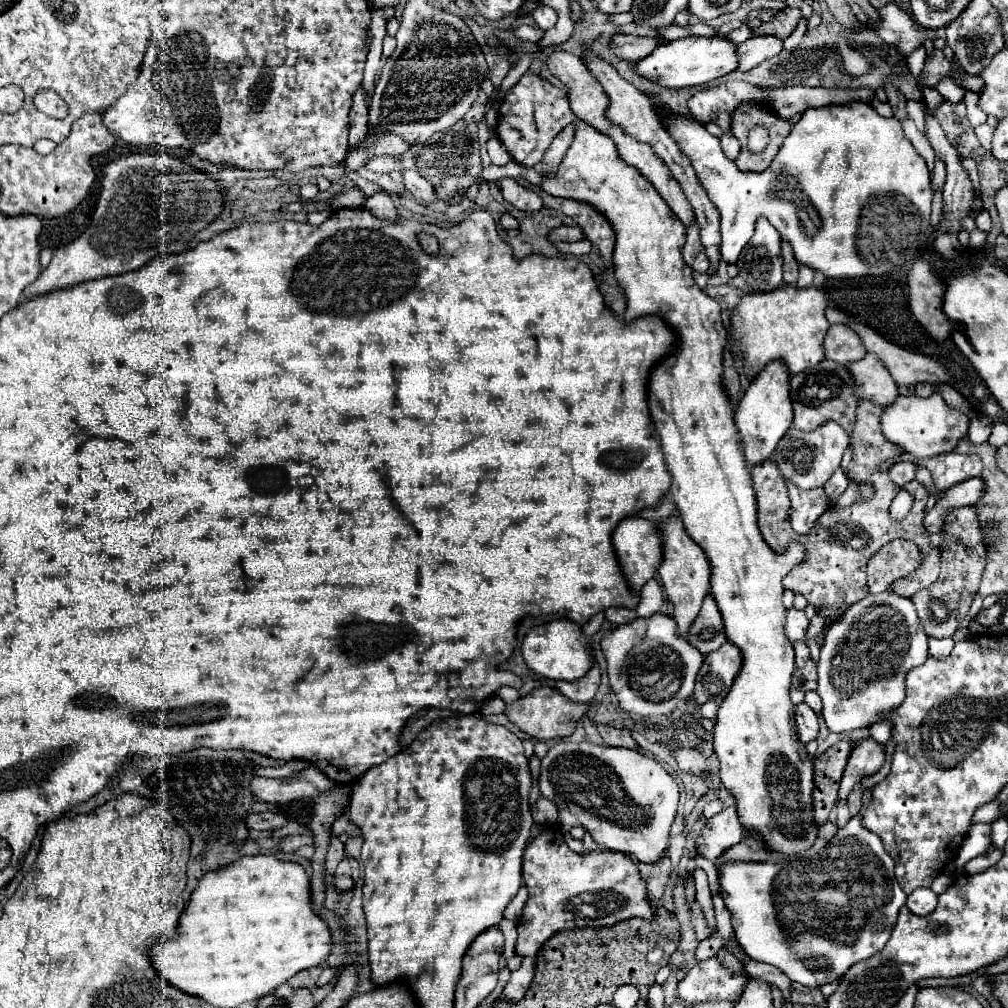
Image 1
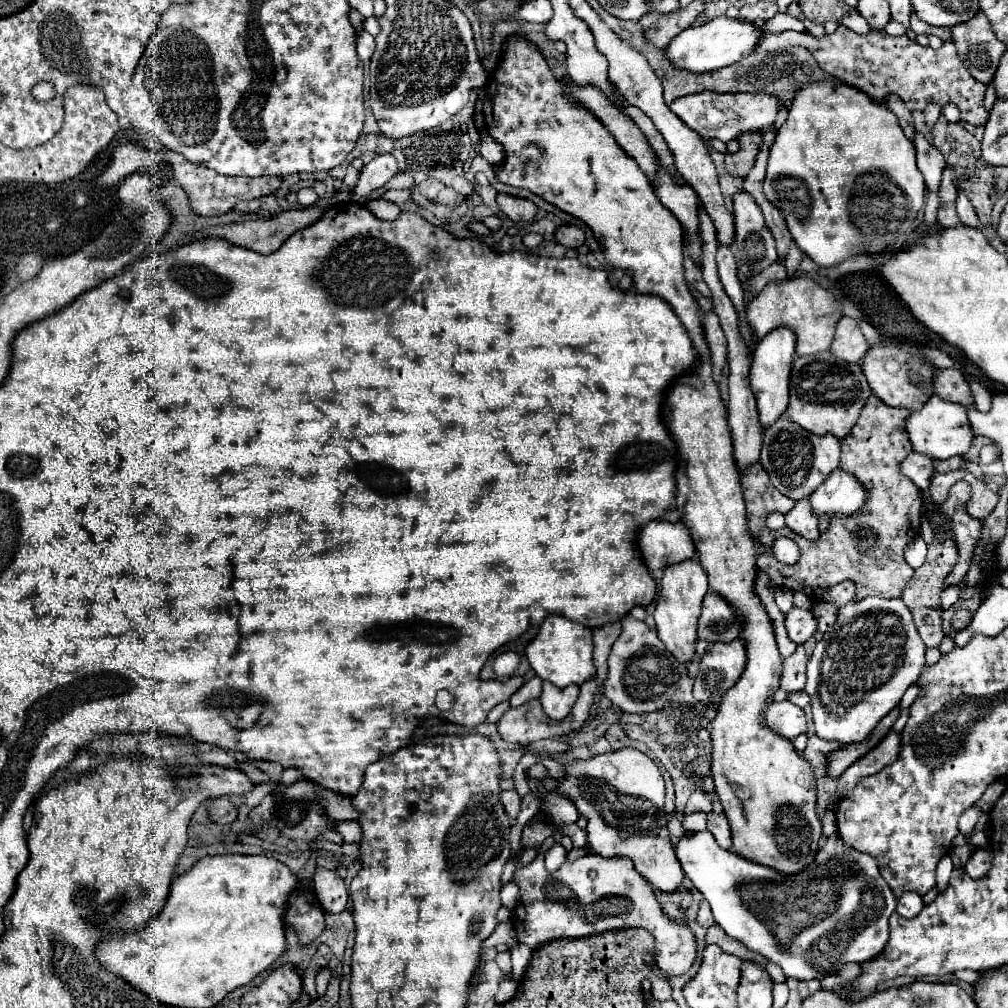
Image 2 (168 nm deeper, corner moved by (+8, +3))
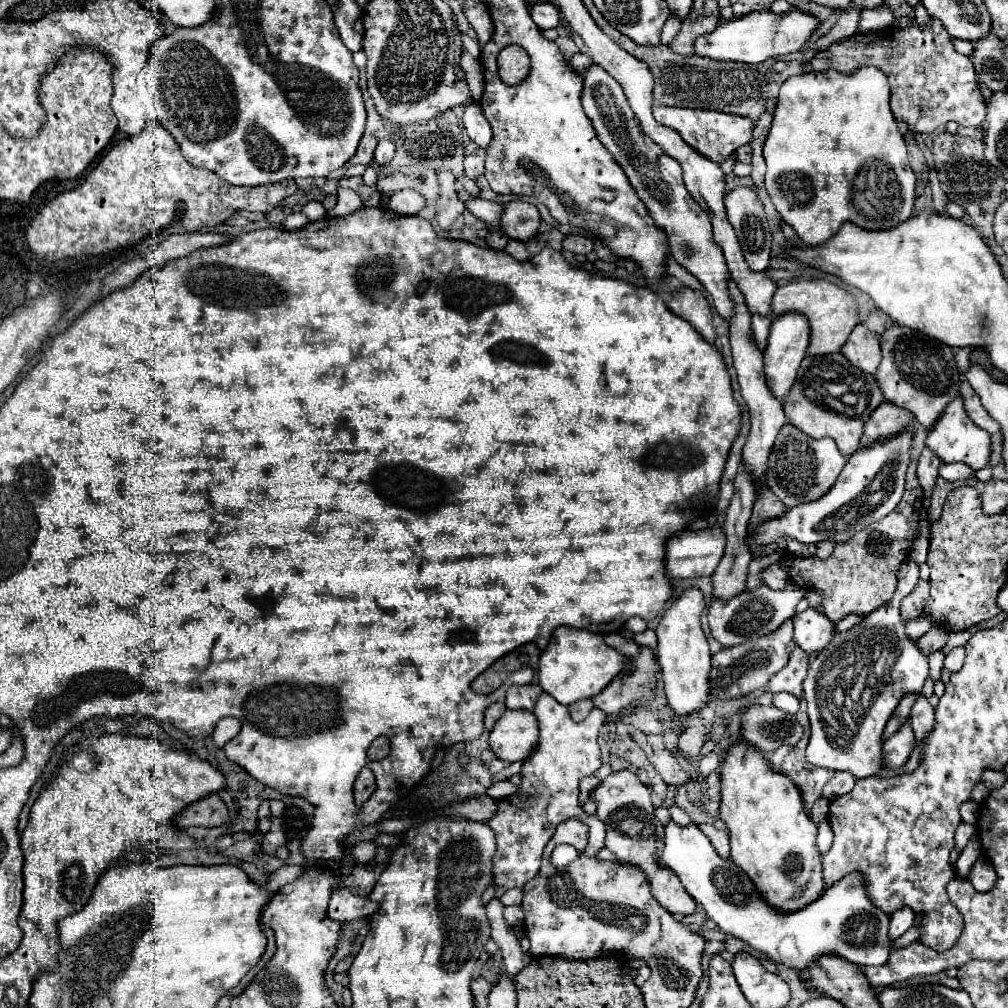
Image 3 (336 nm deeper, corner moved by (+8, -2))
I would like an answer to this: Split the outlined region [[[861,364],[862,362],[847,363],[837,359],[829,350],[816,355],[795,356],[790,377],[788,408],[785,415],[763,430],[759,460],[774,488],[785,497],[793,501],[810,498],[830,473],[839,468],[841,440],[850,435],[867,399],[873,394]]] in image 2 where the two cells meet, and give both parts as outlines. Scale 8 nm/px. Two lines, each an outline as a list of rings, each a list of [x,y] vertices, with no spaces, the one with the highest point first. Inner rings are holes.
[[[829,350],[816,355],[795,356],[785,415],[810,433],[831,433],[838,440],[846,438],[858,421],[867,399],[873,394],[861,364],[862,362],[847,363],[837,359]]]
[[[783,415],[763,430],[760,464],[769,476],[770,482],[782,495],[798,501],[810,495],[824,483],[832,471],[839,468],[841,440],[826,433],[816,435],[799,427],[798,423]]]

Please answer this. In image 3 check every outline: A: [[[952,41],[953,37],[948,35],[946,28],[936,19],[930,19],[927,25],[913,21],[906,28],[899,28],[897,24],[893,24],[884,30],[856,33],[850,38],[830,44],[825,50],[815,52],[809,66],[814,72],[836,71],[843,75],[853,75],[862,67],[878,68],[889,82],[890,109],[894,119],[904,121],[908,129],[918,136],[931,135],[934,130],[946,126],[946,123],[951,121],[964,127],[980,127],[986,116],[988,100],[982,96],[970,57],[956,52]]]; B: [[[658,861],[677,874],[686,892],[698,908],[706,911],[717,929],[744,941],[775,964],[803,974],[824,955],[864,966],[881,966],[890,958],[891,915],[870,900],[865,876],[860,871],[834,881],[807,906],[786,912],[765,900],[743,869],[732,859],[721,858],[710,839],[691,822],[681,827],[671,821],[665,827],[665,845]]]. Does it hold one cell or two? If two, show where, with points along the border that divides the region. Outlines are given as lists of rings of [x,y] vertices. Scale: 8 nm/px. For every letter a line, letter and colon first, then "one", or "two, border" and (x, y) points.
A: one
B: one

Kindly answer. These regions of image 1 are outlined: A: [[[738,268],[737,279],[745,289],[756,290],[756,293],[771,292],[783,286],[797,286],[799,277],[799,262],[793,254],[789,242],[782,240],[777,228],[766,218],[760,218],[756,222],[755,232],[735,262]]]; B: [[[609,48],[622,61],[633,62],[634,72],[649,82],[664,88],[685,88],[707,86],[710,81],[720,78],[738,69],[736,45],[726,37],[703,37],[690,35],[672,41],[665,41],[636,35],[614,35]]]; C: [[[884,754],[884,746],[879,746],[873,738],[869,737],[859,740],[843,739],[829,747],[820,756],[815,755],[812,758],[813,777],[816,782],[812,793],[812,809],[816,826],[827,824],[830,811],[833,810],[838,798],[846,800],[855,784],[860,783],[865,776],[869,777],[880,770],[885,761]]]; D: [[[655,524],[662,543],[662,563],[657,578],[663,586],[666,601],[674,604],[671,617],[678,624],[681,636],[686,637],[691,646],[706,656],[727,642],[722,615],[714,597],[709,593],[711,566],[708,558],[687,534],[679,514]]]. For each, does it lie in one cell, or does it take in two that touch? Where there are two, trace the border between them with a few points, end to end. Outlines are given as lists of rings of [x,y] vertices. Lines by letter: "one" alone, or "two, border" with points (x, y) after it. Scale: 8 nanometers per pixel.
A: two, border (782, 240), (780, 242), (780, 252), (782, 279), (785, 282)
B: two, border (660, 40), (650, 53), (634, 63)
C: two, border (853, 740), (852, 748), (849, 751), (838, 782), (837, 795), (839, 797)
D: two, border (708, 592), (704, 596), (699, 611), (689, 626), (686, 636)

